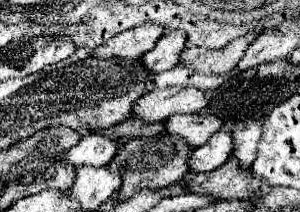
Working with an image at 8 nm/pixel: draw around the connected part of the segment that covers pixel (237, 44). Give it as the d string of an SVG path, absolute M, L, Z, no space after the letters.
M248 33L246 37L238 37L230 41L220 51L210 49L184 49L180 53L180 65L188 67L190 71L198 71L200 75L220 75L230 73L234 65L240 61L242 53L248 49L250 41L254 41L258 33Z

